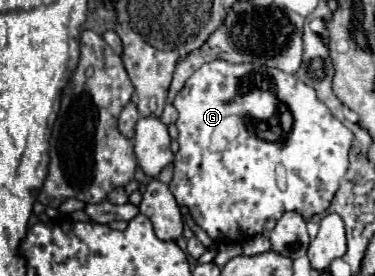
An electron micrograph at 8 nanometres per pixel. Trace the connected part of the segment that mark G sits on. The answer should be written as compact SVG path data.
M209 61L205 65L201 65L189 79L187 83L183 85L183 89L177 93L175 101L173 101L179 117L175 121L177 129L179 129L179 151L175 153L175 167L173 167L173 179L169 183L169 189L171 193L175 195L175 201L177 205L181 207L187 207L191 219L217 243L225 243L225 241L237 241L237 243L243 243L255 235L267 235L273 225L281 219L281 215L285 211L293 211L297 209L305 219L311 219L311 215L315 213L323 213L327 207L329 207L329 201L333 199L333 193L337 191L337 185L341 181L341 177L345 175L347 167L349 167L349 159L347 159L347 153L349 153L349 147L351 147L351 141L353 141L353 133L337 119L333 117L333 113L327 109L325 103L321 103L315 95L315 91L311 87L307 87L303 81L295 79L293 75L289 73L283 73L279 69L271 69L271 67L265 67L265 65L259 65L259 63L241 63L241 65L235 65L235 63L229 63L229 61Z

